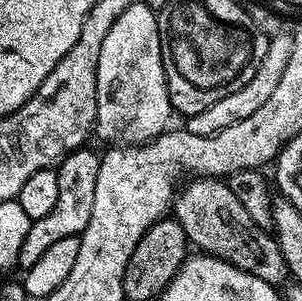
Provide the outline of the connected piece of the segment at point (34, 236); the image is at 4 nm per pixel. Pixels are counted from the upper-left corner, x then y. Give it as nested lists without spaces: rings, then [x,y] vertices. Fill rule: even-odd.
[[[87,148],[73,150],[66,155],[57,167],[60,180],[60,196],[48,216],[40,216],[40,220],[31,222],[28,236],[24,236],[24,244],[20,244],[18,266],[23,271],[30,270],[37,260],[52,244],[65,237],[80,236],[84,228],[88,228],[88,220],[92,220],[92,203],[96,197],[96,172],[102,163],[101,157]]]

